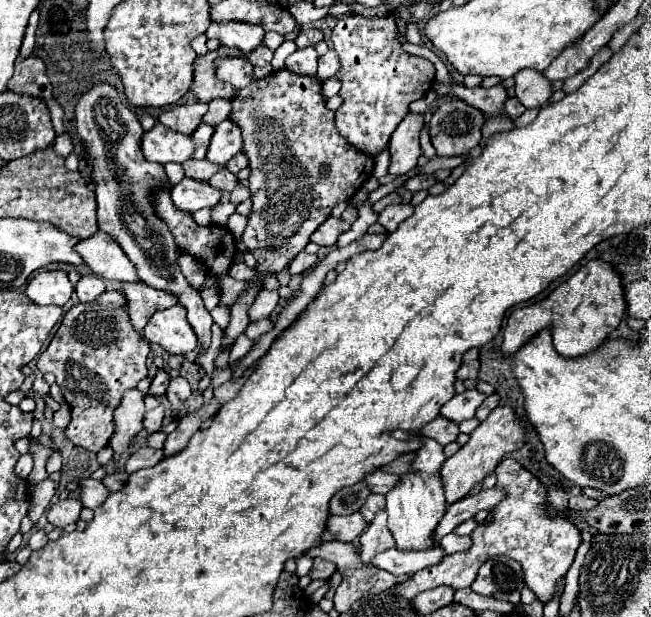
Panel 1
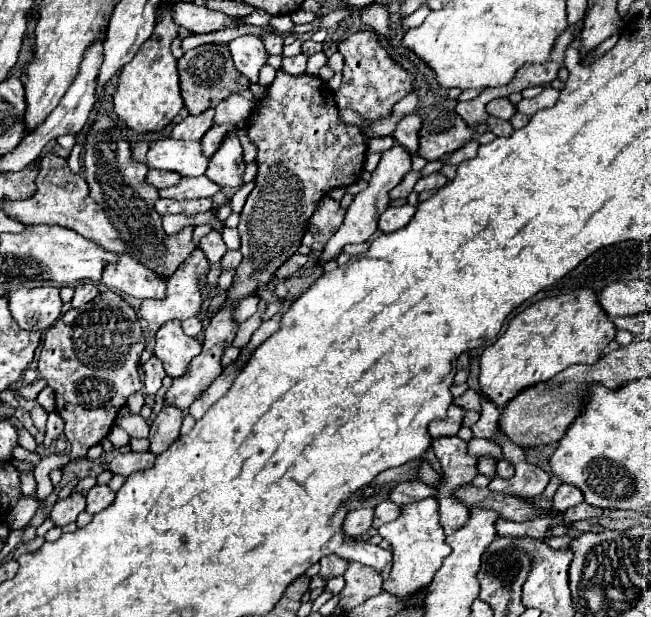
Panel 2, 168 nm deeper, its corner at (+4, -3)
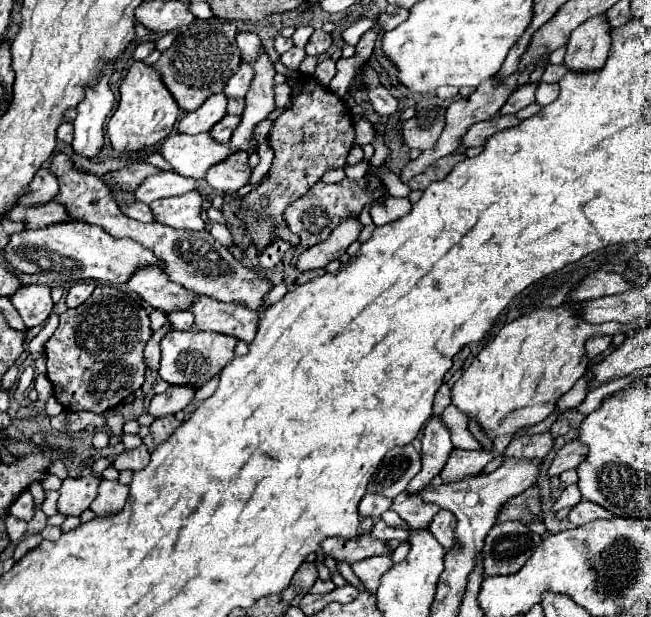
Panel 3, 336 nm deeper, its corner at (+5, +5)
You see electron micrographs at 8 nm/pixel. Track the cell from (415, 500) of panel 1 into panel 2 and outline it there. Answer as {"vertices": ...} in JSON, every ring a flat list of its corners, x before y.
{"vertices":[[436,498,418,500,418,504,406,504,400,510,400,516,388,524,378,528,378,534,390,542,394,552,394,564,388,582,384,582,384,590,396,594,398,598,412,596,422,586,430,584,434,574,440,570,444,556,450,554,450,546,444,542,444,532,440,528,440,510]]}

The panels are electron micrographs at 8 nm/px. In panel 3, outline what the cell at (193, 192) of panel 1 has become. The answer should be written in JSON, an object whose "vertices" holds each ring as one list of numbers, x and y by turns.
{"vertices":[[191,190,183,196,163,198,149,204,155,222,161,222,171,228,185,228,185,230,203,230,205,222,201,220,201,196,197,190]]}

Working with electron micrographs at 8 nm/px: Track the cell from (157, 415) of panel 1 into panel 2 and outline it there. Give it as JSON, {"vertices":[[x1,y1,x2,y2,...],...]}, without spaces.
{"vertices":[[130,414,128,418,126,416,122,416,120,420,116,420,116,426,122,426,132,438,146,438,148,436,148,430,150,430,150,426,148,426,148,420,146,418,142,418,140,414]]}

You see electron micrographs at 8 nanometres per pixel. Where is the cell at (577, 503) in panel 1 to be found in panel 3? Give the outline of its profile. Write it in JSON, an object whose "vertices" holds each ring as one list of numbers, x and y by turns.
{"vertices":[[581,500,581,502,569,512,569,520,571,520,575,526,587,524,587,522,591,522,591,520,599,520,599,518,609,520,609,518,613,518,613,514,607,512,605,508,601,508,599,504,585,502,585,500]]}

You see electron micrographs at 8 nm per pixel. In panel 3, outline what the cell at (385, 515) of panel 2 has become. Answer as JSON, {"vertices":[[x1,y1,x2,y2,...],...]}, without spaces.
{"vertices":[[399,494,393,500,391,510,395,510,411,528,429,528,433,516,441,510,437,504,419,500,419,496,407,496,407,494]]}

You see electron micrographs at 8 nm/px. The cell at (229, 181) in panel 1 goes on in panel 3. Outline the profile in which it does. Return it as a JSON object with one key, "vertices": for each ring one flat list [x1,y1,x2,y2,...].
{"vertices":[[157,172,153,176,147,176,141,186,133,192,137,202,151,204,153,200,159,198,169,198,169,196,181,196,185,192,191,192,195,188,195,180,179,176,177,172]]}

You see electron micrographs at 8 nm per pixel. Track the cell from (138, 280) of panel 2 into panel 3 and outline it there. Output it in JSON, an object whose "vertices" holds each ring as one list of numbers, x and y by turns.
{"vertices":[[153,266,137,270,127,282,127,288,137,292,147,304,163,310,165,314,175,310,187,310,197,298,191,290,171,282,163,270]]}

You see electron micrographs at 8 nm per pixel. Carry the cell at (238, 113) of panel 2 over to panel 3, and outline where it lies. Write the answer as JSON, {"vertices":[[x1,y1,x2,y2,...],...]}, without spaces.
{"vertices":[[243,60,241,66,239,66,239,70,235,72,235,76,231,76,231,80,227,82,227,86,225,86,225,96,227,96,227,98,245,96,249,84,251,84,251,80,253,80,253,76,255,76,255,70,251,68,249,62]]}

